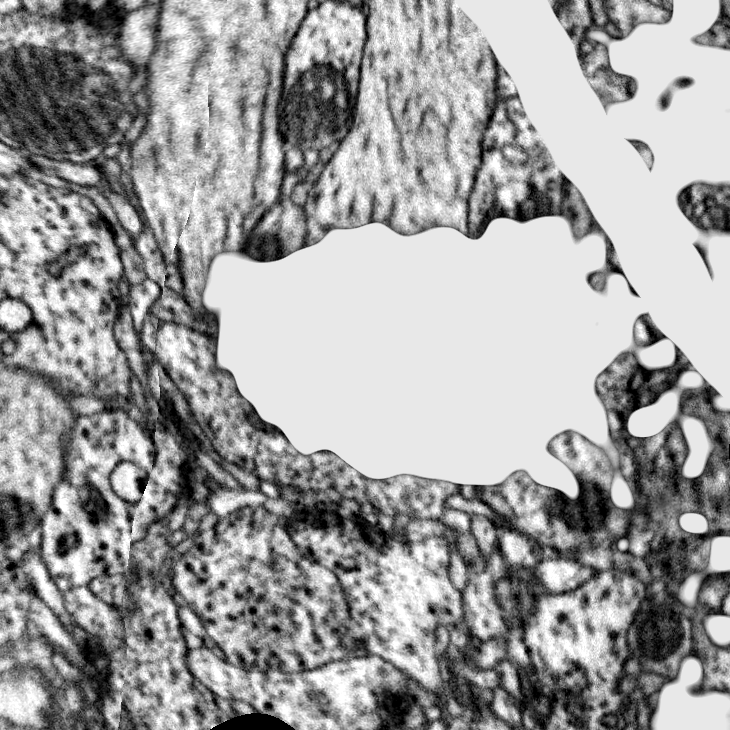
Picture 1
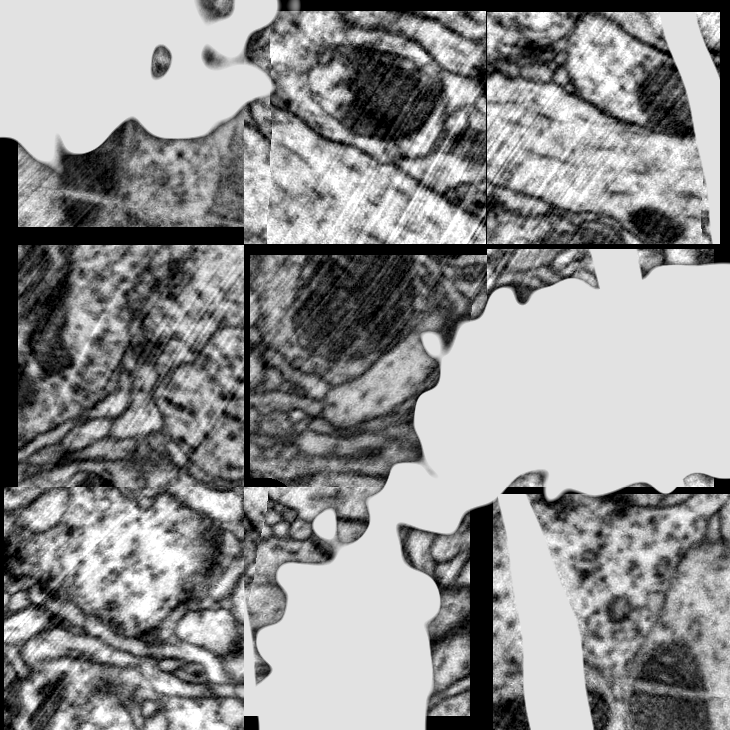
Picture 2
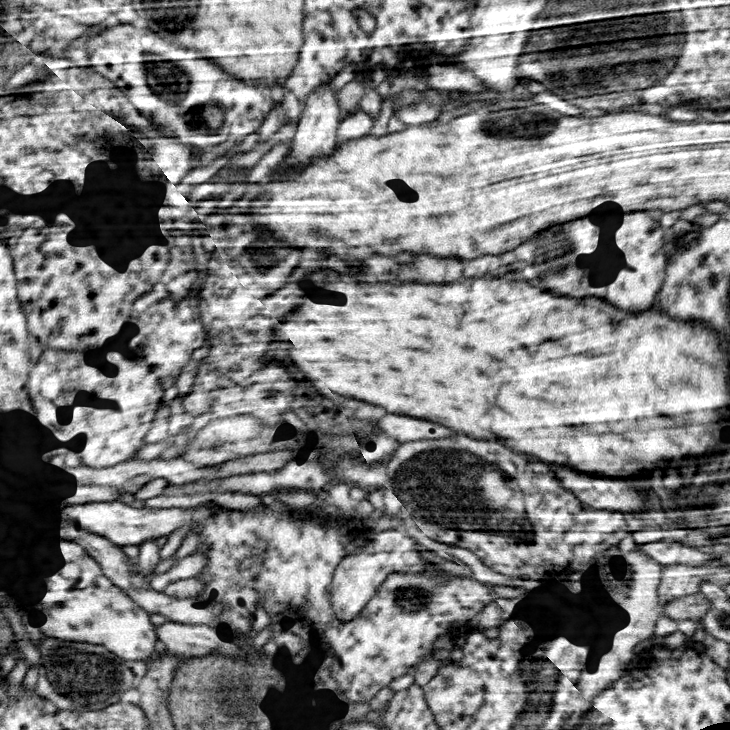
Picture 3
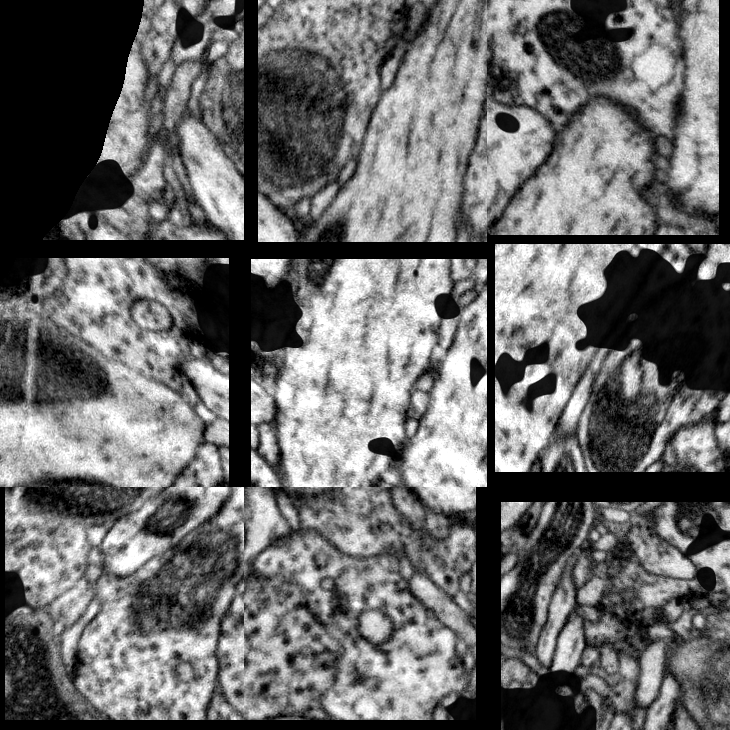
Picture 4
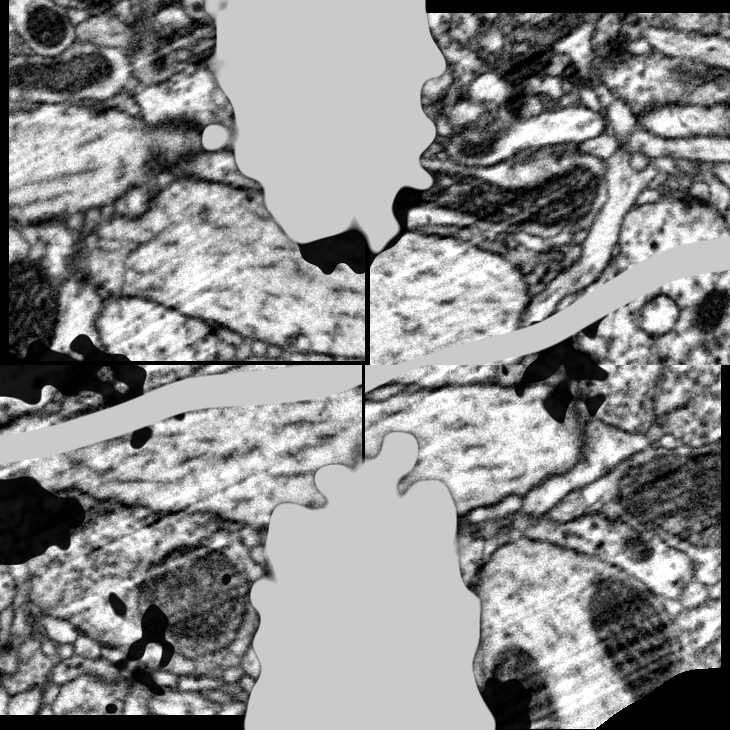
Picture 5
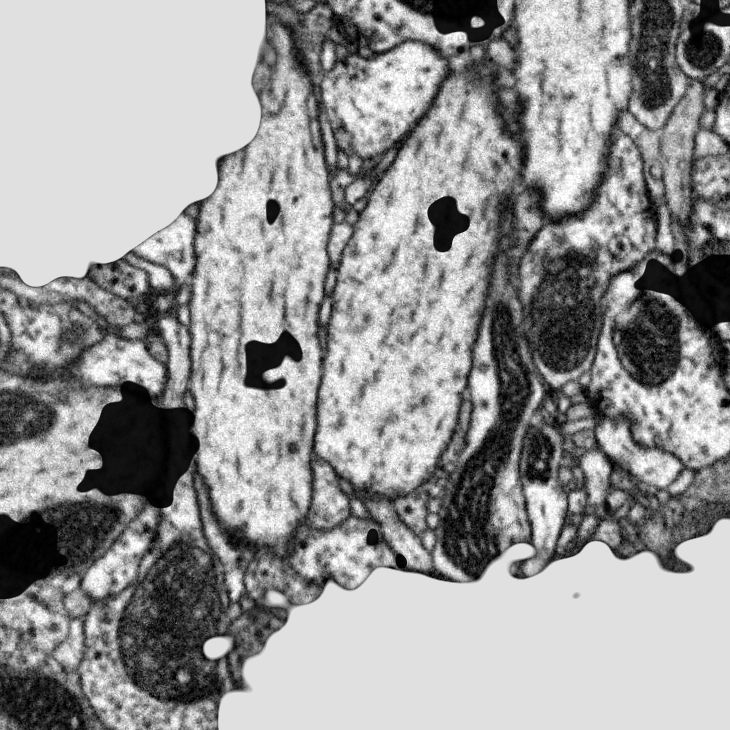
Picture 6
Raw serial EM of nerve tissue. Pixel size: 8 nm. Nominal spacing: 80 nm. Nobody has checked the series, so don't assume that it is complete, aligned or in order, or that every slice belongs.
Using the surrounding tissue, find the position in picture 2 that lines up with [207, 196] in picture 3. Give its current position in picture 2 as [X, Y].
[104, 420]

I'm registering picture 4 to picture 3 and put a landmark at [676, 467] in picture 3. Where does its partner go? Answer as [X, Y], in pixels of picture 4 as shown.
[673, 163]

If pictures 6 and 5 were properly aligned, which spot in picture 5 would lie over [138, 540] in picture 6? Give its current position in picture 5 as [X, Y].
[617, 547]

